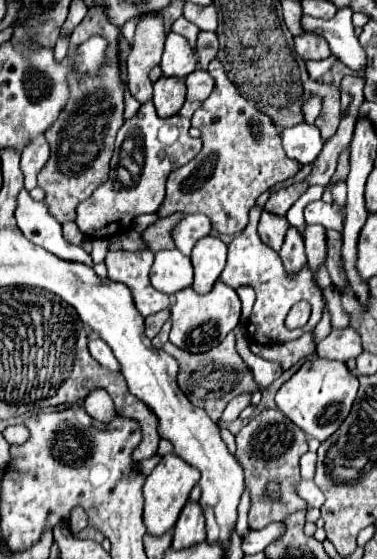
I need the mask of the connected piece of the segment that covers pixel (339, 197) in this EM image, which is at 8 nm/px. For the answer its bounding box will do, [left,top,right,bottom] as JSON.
[331,181,347,215]

